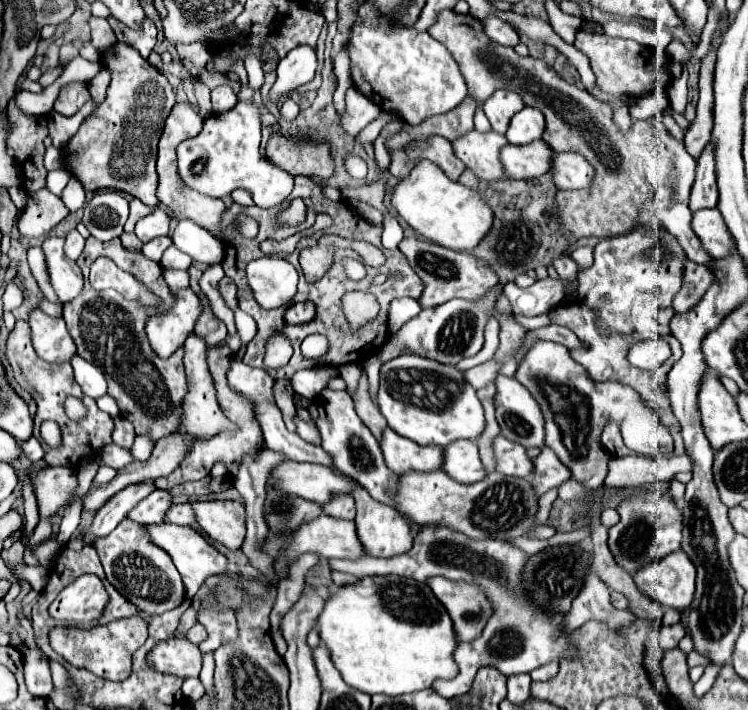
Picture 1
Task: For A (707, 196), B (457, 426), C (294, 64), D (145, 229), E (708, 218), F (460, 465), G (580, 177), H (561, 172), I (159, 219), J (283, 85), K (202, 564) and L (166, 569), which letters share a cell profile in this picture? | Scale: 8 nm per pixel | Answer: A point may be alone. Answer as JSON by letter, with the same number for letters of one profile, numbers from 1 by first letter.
{"A":1,"B":2,"C":3,"D":4,"E":5,"F":6,"G":7,"H":7,"I":4,"J":3,"K":8,"L":9}

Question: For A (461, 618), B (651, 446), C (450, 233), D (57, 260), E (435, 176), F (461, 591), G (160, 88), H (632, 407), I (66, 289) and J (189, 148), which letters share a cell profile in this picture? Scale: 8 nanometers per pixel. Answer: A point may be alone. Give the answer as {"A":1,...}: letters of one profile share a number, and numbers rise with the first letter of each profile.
{"A":1,"B":2,"C":3,"D":4,"E":3,"F":1,"G":5,"H":2,"I":4,"J":6}

